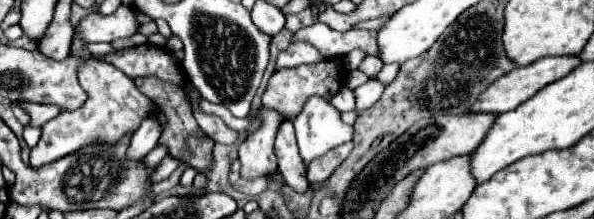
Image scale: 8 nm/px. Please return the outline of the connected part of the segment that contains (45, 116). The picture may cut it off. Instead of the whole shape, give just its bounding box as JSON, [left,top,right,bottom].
[16,101,61,127]

